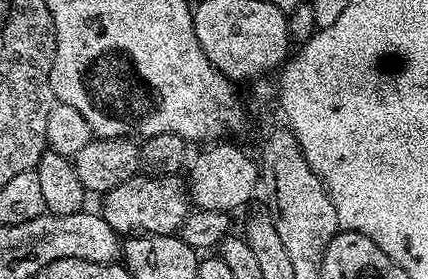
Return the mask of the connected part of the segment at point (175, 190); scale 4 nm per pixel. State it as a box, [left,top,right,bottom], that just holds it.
[100,176,192,236]

